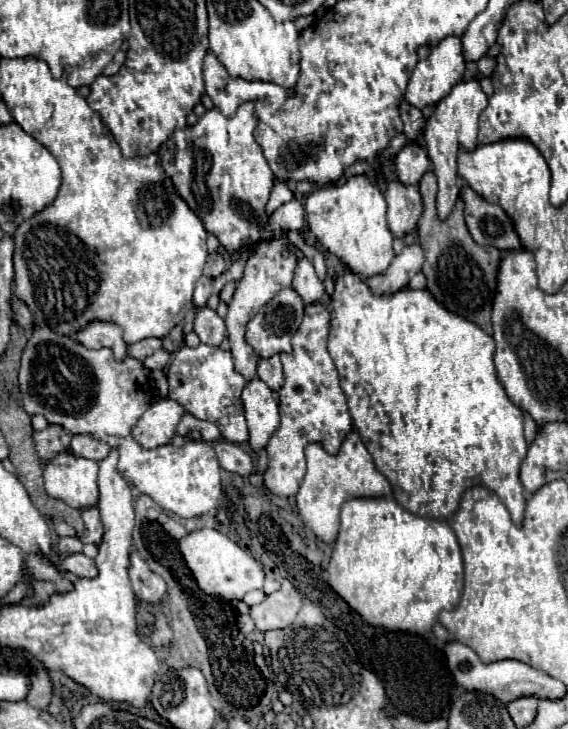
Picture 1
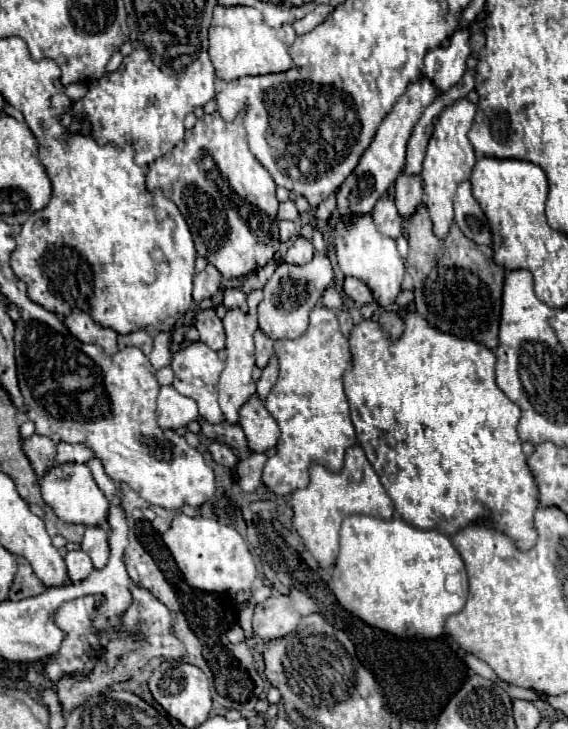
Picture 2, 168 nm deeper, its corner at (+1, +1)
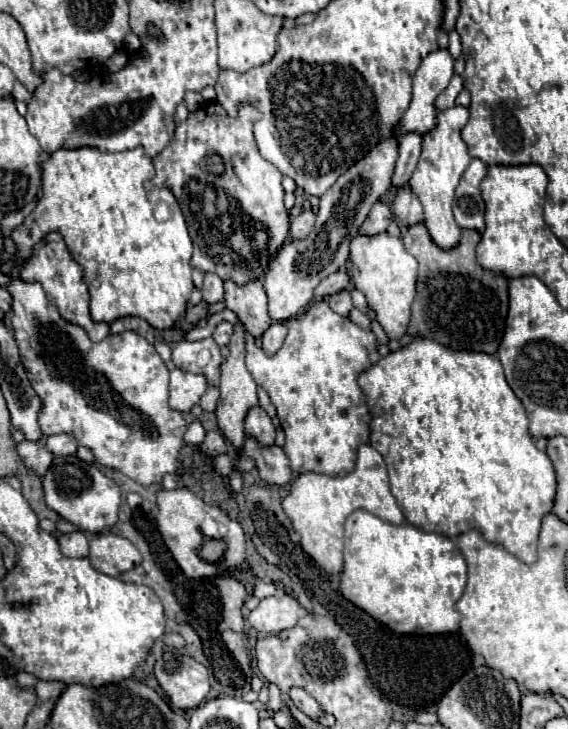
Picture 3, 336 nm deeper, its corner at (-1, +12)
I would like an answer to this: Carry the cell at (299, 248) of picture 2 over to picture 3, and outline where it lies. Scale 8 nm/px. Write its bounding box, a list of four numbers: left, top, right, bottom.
[291,210,315,240]

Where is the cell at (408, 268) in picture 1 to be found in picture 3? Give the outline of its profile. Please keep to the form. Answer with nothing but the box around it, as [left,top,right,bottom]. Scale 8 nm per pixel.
[315,272,349,298]

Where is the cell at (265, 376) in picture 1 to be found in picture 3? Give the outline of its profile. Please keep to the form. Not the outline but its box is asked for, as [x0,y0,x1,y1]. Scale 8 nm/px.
[225,280,273,338]

